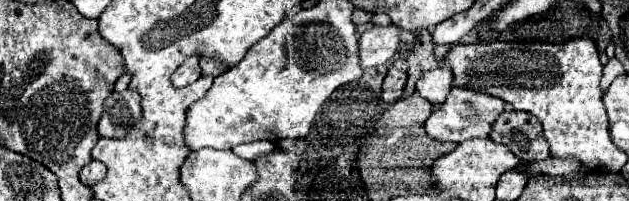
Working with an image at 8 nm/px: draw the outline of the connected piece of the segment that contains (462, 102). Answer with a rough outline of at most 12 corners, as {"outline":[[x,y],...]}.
{"outline":[[453,87],[425,121],[437,141],[487,137],[505,103]]}

